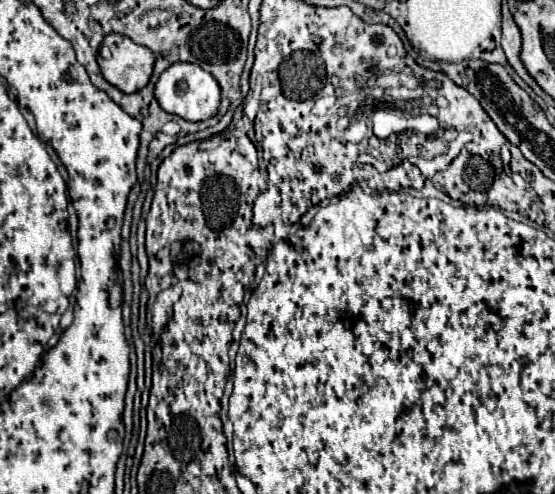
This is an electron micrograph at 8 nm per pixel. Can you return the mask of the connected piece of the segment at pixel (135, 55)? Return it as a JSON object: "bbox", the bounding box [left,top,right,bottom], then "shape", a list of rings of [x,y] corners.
{"bbox":[97,33,155,93],"shape":[[[119,33],[105,35],[101,46],[111,51],[111,59],[101,59],[99,53],[97,57],[101,73],[111,85],[123,93],[135,93],[149,83],[155,63],[153,51]]]}

